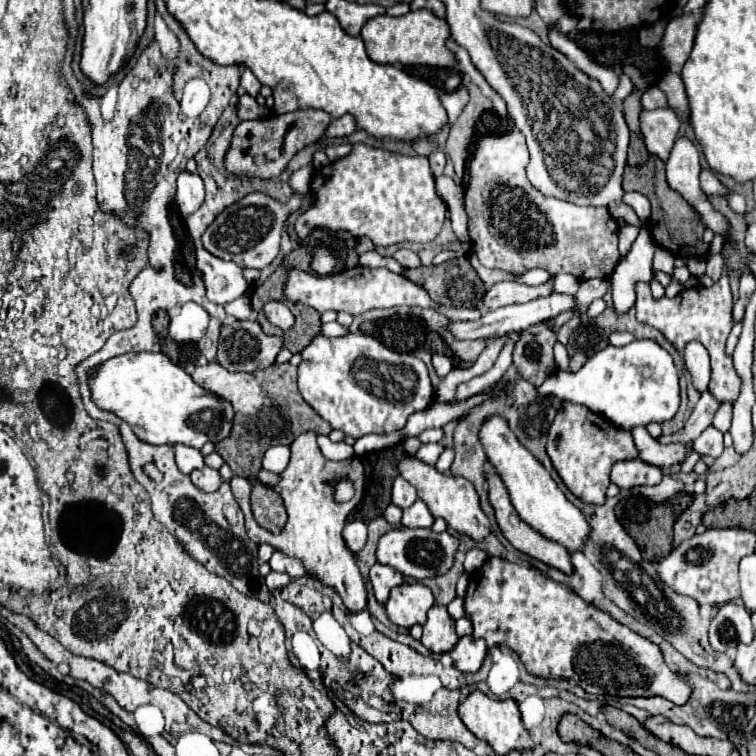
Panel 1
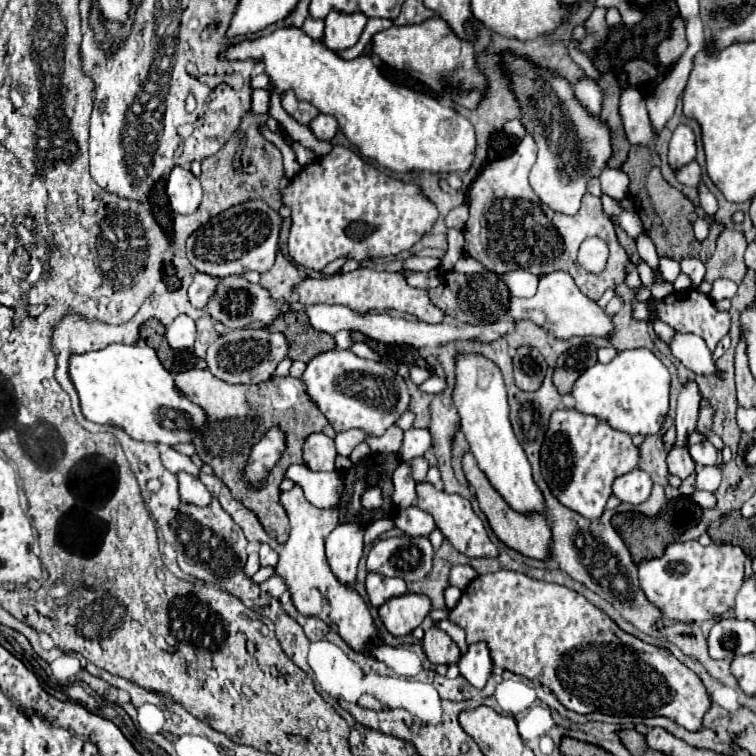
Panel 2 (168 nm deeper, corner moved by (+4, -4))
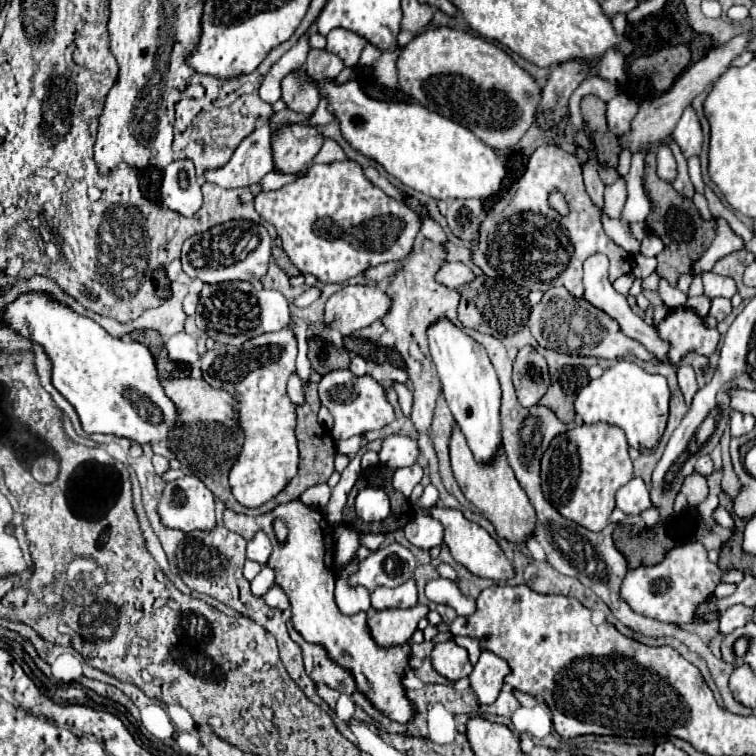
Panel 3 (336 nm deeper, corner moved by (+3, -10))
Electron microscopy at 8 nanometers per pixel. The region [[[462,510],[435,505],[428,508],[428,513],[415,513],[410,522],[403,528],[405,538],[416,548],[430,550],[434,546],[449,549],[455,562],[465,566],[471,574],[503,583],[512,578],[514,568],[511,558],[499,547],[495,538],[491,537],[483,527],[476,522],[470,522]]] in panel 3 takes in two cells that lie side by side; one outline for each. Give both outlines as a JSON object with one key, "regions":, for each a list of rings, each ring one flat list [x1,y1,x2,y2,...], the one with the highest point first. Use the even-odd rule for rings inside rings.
{"regions":[[[440,504,428,508,429,516,432,516,435,520,439,520,443,525,444,546,449,549,455,562,459,562,459,564,465,566,471,574,480,576,480,578,488,578,498,581,499,583,503,583,504,580,512,578,514,568,511,563,511,558,499,547,495,538,491,537,491,535,476,522,467,520,463,513,462,510,443,507,443,505]],[[415,513,410,522,403,528,405,538,416,548,430,550,434,546,444,546,444,528,439,520,435,520,428,513]]]}

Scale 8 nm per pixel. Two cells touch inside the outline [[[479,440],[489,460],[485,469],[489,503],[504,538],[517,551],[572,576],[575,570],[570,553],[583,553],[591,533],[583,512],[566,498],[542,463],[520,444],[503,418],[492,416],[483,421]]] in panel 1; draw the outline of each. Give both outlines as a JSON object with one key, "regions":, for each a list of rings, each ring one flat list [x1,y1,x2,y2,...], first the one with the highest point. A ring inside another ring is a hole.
{"regions":[[[492,416,483,421,482,429,479,429,479,440,488,457,489,465,493,466,502,478,509,492,511,502,518,516,545,536,564,546,568,552,581,552,590,538,591,526,579,508,574,506,558,488,554,477,538,462,520,441,510,431,509,424,499,416]],[[487,465,485,469,485,474,487,478,487,492,489,503,492,505,493,510,495,511,495,518,497,521,497,525,500,528,501,533,504,534,504,538,516,548,516,550,526,554,527,556,532,557,533,559,539,560,544,564,551,566,552,568,557,568,567,574,568,576,572,576,574,574,574,567,572,567,572,563,570,561,570,553,564,546,554,542,552,540,547,540,545,536,539,534,539,532,535,532,534,528,528,526,520,516,518,516,515,508,511,502,509,492,507,492,506,485,496,472,496,469,491,465]]]}

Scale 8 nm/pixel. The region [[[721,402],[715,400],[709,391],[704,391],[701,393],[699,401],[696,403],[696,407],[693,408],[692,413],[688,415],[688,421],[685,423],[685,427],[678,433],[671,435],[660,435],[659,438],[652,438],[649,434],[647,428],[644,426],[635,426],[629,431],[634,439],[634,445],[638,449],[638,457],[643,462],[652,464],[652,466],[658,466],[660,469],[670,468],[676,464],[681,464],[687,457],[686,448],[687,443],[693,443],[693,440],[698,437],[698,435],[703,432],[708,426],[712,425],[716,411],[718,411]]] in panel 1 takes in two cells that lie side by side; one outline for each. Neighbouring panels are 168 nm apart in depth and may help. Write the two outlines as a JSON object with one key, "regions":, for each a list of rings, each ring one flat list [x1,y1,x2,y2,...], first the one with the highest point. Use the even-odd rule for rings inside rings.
{"regions":[[[709,391,701,393,699,401,696,403,696,407,693,408,692,413,688,415,688,421,685,423,685,427,678,433,671,435,660,435,657,438,660,443,693,443,693,440,703,432,708,426,712,425,716,411,718,411,721,402,715,400]],[[635,426,629,430,638,449,637,458,660,469,684,462,687,457,687,443,660,443,658,439,652,438,646,429,644,426]]]}

